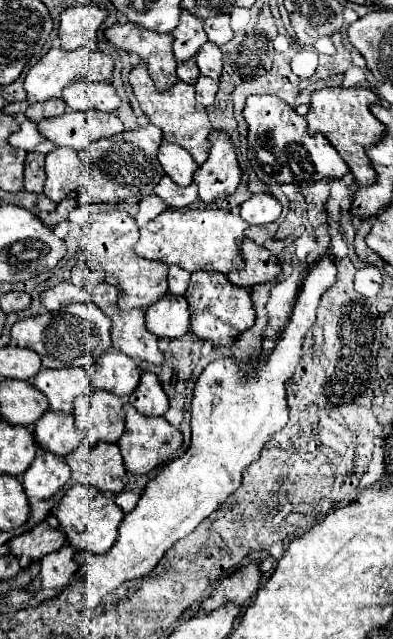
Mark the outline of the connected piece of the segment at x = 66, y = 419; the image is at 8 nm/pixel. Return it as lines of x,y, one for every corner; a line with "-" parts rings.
47,411
35,423
33,433
35,433
39,449
49,451
57,457
67,457
69,453
73,453
81,445
73,415

